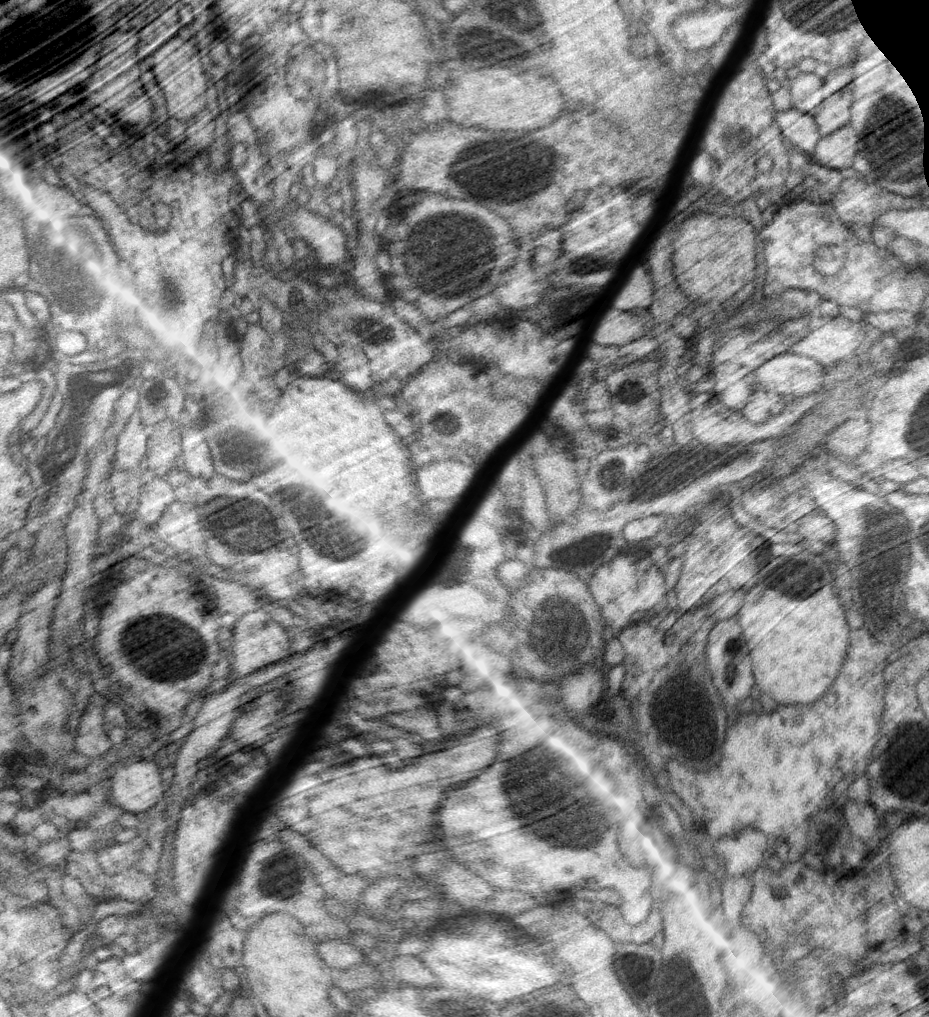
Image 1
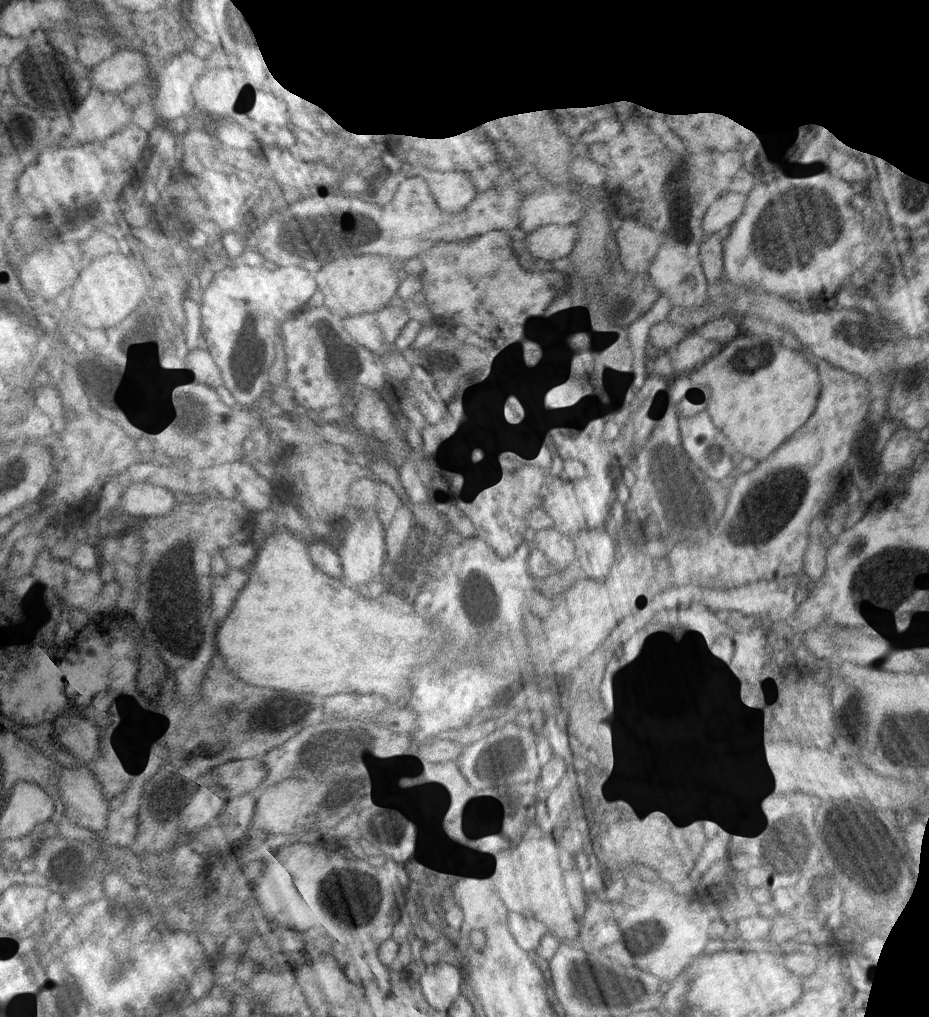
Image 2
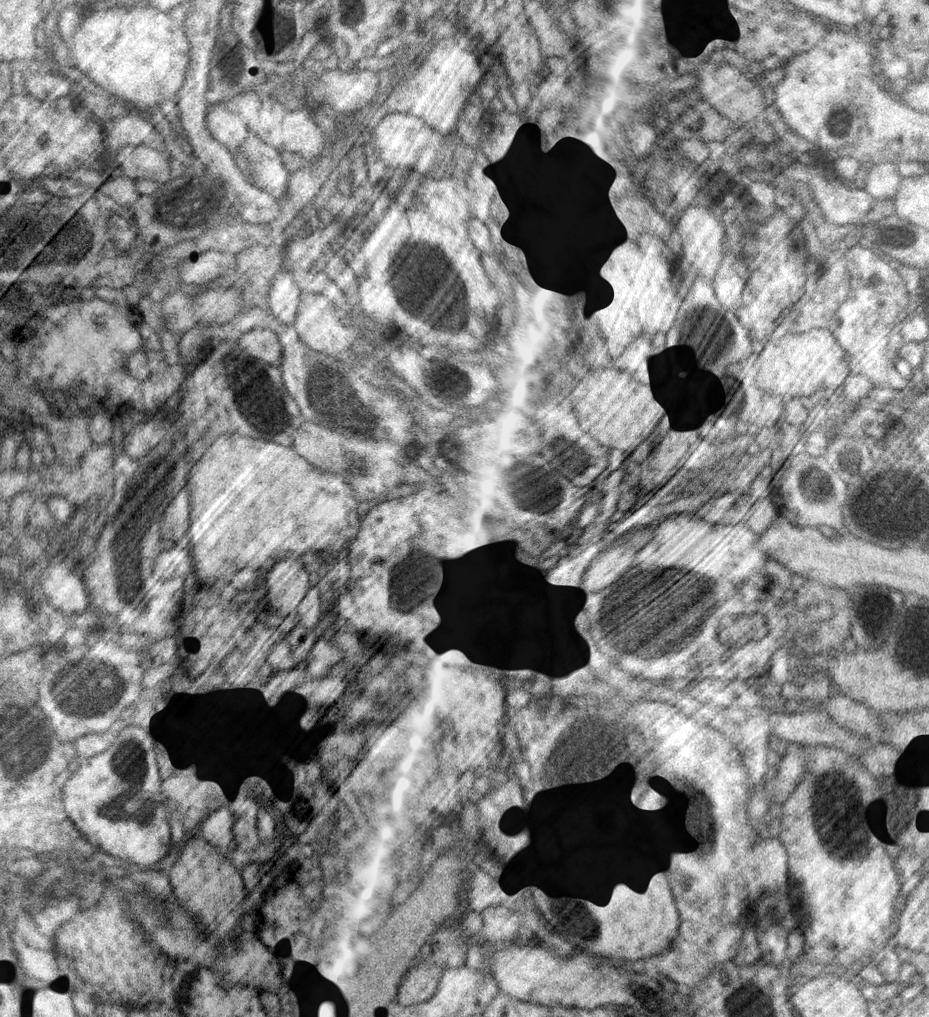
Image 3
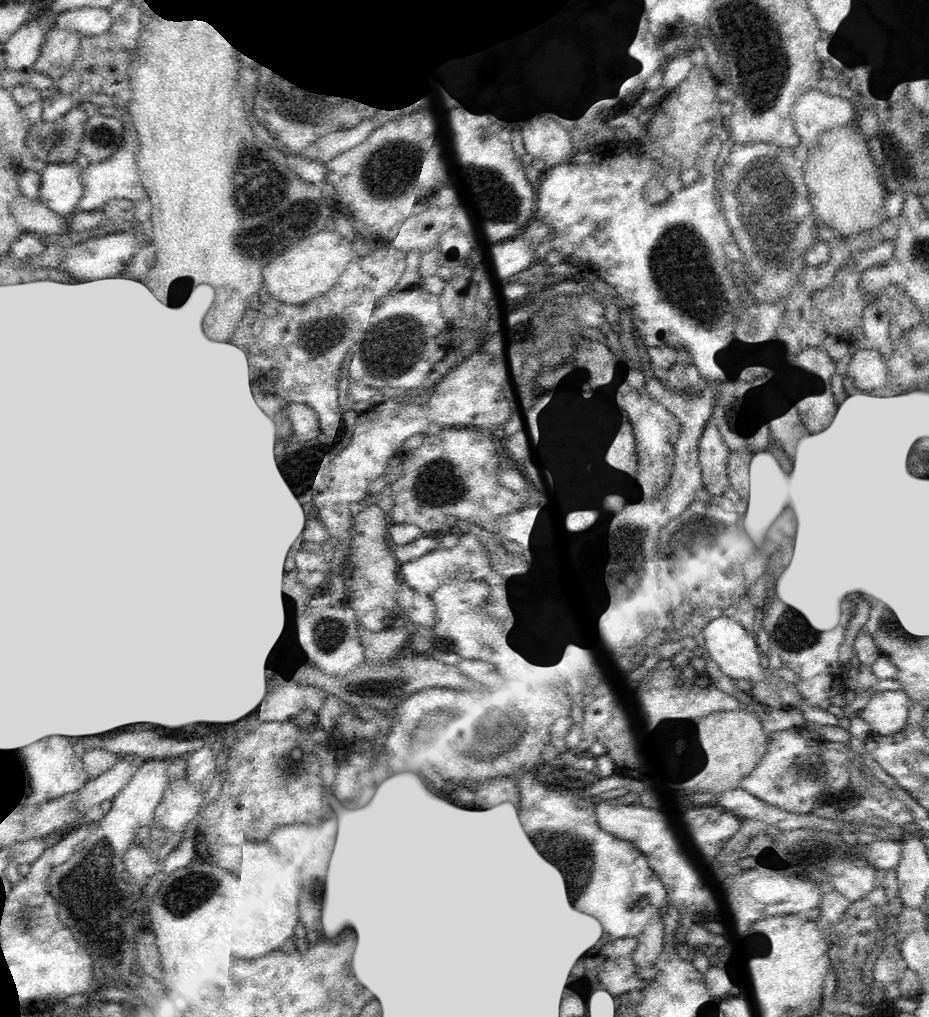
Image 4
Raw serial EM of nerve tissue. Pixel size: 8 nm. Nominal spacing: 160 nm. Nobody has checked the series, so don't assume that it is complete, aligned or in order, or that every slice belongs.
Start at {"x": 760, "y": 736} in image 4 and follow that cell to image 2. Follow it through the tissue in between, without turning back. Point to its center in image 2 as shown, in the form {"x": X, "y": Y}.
{"x": 544, "y": 881}

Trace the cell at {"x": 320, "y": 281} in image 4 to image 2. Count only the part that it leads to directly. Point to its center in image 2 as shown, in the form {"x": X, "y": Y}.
{"x": 105, "y": 295}

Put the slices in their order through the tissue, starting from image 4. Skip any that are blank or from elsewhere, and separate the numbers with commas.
4, 1, 3, 2

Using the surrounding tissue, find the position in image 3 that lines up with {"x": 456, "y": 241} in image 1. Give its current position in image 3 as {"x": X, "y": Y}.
{"x": 77, "y": 695}

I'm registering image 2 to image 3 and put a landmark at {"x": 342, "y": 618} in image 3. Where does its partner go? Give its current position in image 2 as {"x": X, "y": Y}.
{"x": 428, "y": 542}

